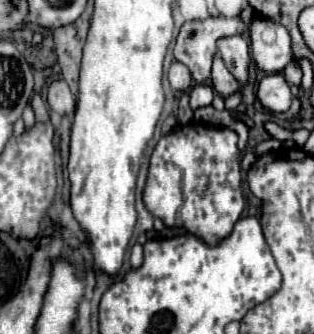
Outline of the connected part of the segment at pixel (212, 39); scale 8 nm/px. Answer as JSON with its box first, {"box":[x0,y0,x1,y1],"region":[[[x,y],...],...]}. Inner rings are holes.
{"box":[175,17,247,85],"region":[[[207,17],[183,23],[175,41],[175,59],[189,67],[193,79],[201,85],[211,77],[211,63],[217,55],[217,41],[229,35],[241,35],[247,23],[241,17]]]}

